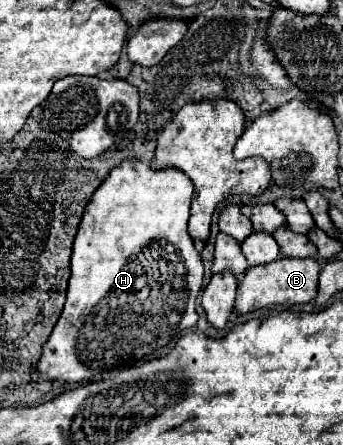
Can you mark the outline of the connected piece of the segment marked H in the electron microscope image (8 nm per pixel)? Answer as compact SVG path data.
M125 159L121 165L111 169L109 177L97 187L97 191L93 193L93 197L89 199L89 203L87 203L87 207L83 211L79 231L77 231L75 243L73 243L71 279L69 279L69 289L67 289L67 303L65 303L65 309L63 309L63 313L61 313L49 341L43 347L43 355L41 355L41 361L39 361L39 373L45 373L51 379L65 379L69 383L95 381L95 379L103 377L103 373L143 365L159 349L163 349L169 343L177 341L181 337L181 333L185 333L185 329L197 325L199 315L195 311L195 299L197 299L197 293L199 293L199 289L203 285L203 259L201 259L199 251L195 249L191 235L187 233L191 195L193 195L193 181L187 175L183 175L183 171L179 171L175 167L155 169L149 163L143 163L139 159Z

